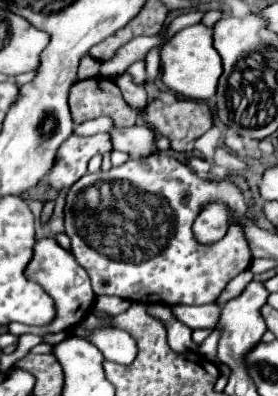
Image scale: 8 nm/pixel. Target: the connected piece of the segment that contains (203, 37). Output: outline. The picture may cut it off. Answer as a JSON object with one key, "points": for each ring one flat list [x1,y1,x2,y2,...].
{"points":[[198,23,178,31,160,49,160,71,162,71,162,83,174,93,194,101,206,101,208,97,212,97,216,91,218,77,222,75,220,55,212,47,212,29]]}

